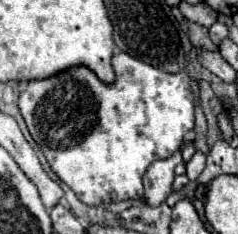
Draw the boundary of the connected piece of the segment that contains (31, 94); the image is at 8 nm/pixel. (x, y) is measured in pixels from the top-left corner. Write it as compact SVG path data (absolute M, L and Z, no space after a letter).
M124 53L114 55L112 67L116 71L116 81L112 85L104 85L86 67L74 67L72 71L64 71L64 75L28 83L26 91L20 95L20 111L30 135L38 141L58 179L86 205L140 199L144 193L142 175L150 163L176 153L184 133L194 129L194 95L186 71L166 73Z

